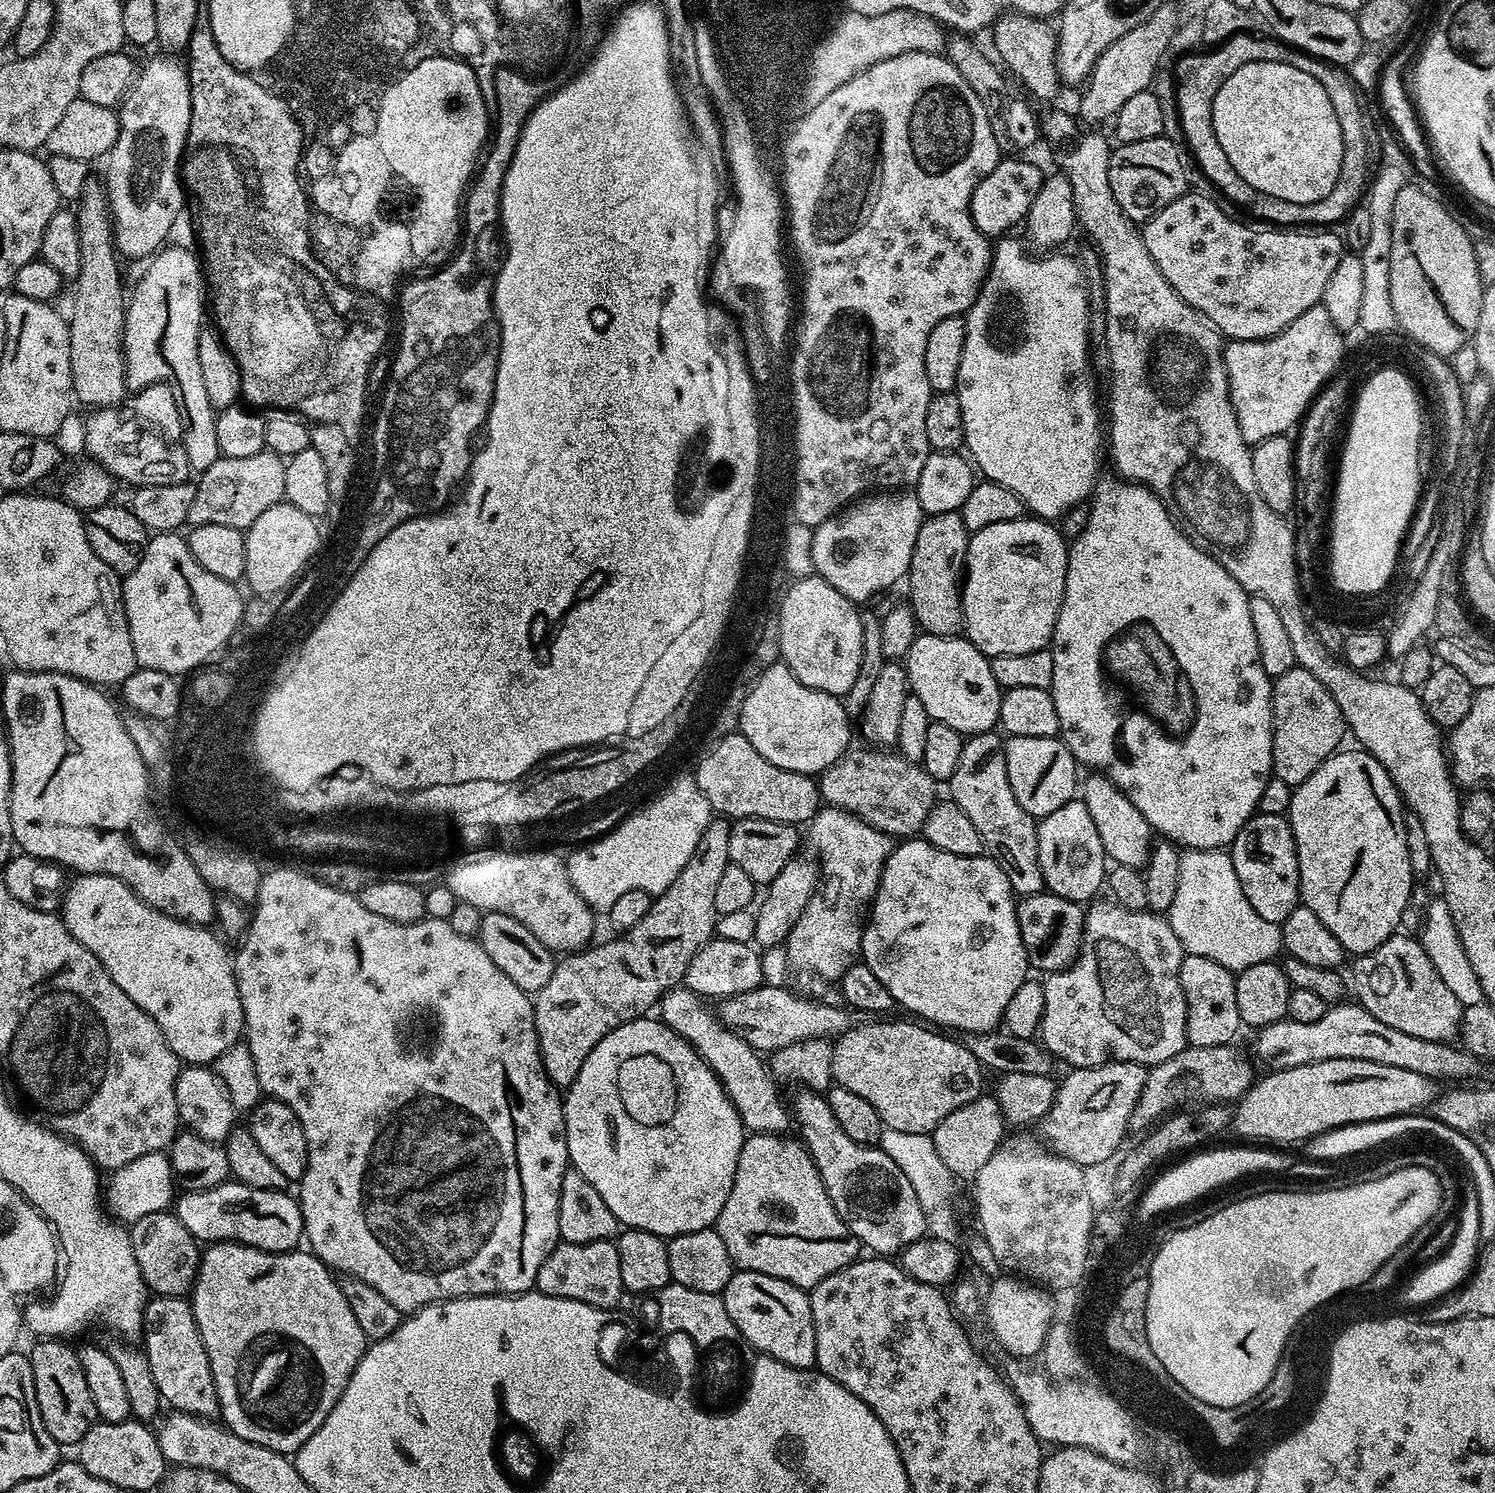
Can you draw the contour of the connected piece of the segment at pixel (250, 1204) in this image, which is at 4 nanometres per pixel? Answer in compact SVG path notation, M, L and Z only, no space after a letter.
M225 1182L205 1192L184 1192L175 1201L174 1211L198 1242L231 1242L263 1252L290 1252L304 1236L304 1219L299 1199L288 1195L287 1191L271 1192Z

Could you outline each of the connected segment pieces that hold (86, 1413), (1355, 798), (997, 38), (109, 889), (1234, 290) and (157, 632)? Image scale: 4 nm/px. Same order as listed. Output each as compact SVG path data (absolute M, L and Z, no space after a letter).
M40 1338L35 1341L30 1359L34 1374L34 1390L38 1410L46 1430L61 1446L79 1445L80 1439L87 1434L97 1419L94 1398L90 1398L90 1386L86 1386L86 1374L82 1374L82 1362L77 1349L60 1338Z
M1344 751L1333 752L1306 782L1293 787L1286 819L1296 843L1303 907L1311 910L1322 926L1338 938L1345 953L1363 954L1386 942L1399 929L1396 927L1408 908L1414 877L1407 846L1406 805L1396 783L1368 752Z
M1011 10L1001 14L996 23L991 25L992 44L1000 55L999 63L1009 72L1012 71L1024 83L1029 97L1037 96L1040 100L1052 100L1062 89L1062 81L1056 69L1057 29L1052 28L1047 19L1039 16L1027 16L1024 12Z
M80 874L75 879L76 881L73 884L71 881L67 885L62 901L62 919L64 924L70 930L72 937L83 948L90 950L90 954L94 954L94 958L98 958L98 962L102 962L102 966L108 971L110 978L114 978L114 982L118 986L122 986L122 990L127 996L139 1008L146 1010L146 1014L150 1014L150 1018L154 1018L154 1022L158 1022L158 1030L162 1030L170 1050L174 1050L177 1058L188 1066L208 1066L215 1062L227 1048L234 1047L244 1034L244 1011L242 1010L242 1002L238 994L238 986L236 985L234 960L230 952L228 956L227 950L223 948L225 945L222 943L221 937L215 931L213 931L214 933L208 932L212 930L209 930L207 927L185 924L183 920L178 920L175 916L167 916L165 912L152 908L142 898L138 898L138 894L134 890L130 890L130 886L126 886L121 880L113 876Z
M1189 190L1174 202L1170 202L1170 206L1158 210L1158 214L1154 214L1143 225L1142 231L1146 250L1150 250L1150 258L1154 258L1154 262L1158 266L1158 270L1162 270L1166 282L1170 282L1170 286L1195 312L1199 312L1200 315L1207 318L1208 323L1217 332L1234 340L1266 340L1270 336L1280 335L1280 331L1286 326L1290 326L1290 322L1294 322L1294 318L1306 314L1306 310L1317 307L1323 301L1326 282L1330 282L1334 270L1338 270L1338 262L1346 254L1346 243L1345 237L1339 231L1336 233L1336 230L1309 230L1306 234L1300 234L1296 230L1281 230L1276 226L1258 227L1262 228L1251 228L1250 225L1243 224L1242 221L1235 220L1232 216L1227 216L1210 197L1203 196L1202 193L1195 192L1195 190Z
M162 532L149 539L146 550L134 566L130 575L123 577L124 613L130 626L130 638L134 642L137 665L150 670L162 670L180 678L183 672L199 666L208 660L220 647L227 645L237 635L244 619L245 601L235 583L217 578L210 570L202 570L190 554L190 546L183 535L176 532Z

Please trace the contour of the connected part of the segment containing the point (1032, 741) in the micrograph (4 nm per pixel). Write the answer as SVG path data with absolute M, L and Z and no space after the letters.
M1056 736L1046 738L1011 737L1004 745L1006 754L1006 774L1010 778L1010 790L1018 798L1018 806L1026 814L1043 818L1054 814L1058 806L1066 806L1078 792L1078 761L1063 739Z

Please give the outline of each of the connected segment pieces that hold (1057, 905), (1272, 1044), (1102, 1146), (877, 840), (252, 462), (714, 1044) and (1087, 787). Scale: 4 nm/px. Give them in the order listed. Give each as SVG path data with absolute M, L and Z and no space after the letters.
M1049 892L1023 896L1017 901L1016 917L1029 967L1046 974L1068 968L1079 955L1083 944L1085 909L1075 900L1064 899Z
M1340 1002L1329 1007L1318 1022L1294 1022L1290 1019L1279 1020L1259 1029L1256 1036L1256 1056L1272 1070L1293 1068L1312 1064L1316 1060L1365 1060L1378 1062L1382 1066L1398 1066L1402 1070L1414 1070L1414 1074L1429 1076L1434 1082L1440 1079L1448 1082L1464 1082L1467 1076L1476 1072L1477 1057L1469 1054L1463 1047L1426 1038L1414 1038L1378 1022L1374 1014L1366 1011L1359 1002Z
M1109 1062L1099 1064L1097 1068L1072 1068L1069 1073L1064 1081L1059 1081L1054 1102L1044 1119L1039 1121L1038 1129L1049 1140L1047 1143L1056 1155L1065 1156L1081 1166L1104 1164L1119 1150L1124 1134L1130 1130L1134 1106L1142 1094L1149 1069L1142 1064Z
M831 806L821 807L807 825L806 840L816 851L814 856L819 861L820 882L802 918L798 918L788 936L788 962L793 969L809 968L814 975L836 982L860 956L866 909L876 898L884 863L893 850L894 840L888 833L867 824L862 817Z
M262 451L250 454L250 458L230 458L221 456L205 472L199 473L195 481L194 503L190 505L188 524L217 524L234 526L246 530L270 506L284 500L286 474L285 461L275 452Z
M677 986L671 992L664 993L664 997L660 999L658 1016L667 1028L673 1028L700 1055L719 1078L724 1093L732 1099L732 1105L749 1133L787 1133L790 1112L785 1101L783 1104L776 1094L777 1083L772 1079L765 1061L764 1064L760 1061L763 1060L761 1053L750 1047L737 1032L731 1032L713 1009L711 1012L700 1004L703 1004L701 997L695 992Z
M1088 774L1082 780L1082 799L1094 818L1098 838L1102 838L1104 855L1112 864L1143 869L1152 856L1154 833L1151 826L1138 814L1138 806L1126 798L1126 794L1103 774Z

